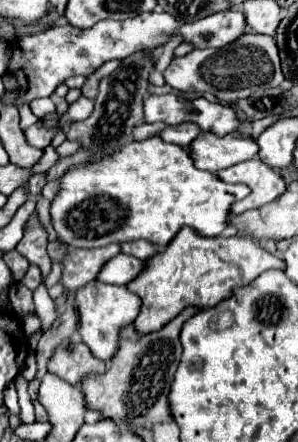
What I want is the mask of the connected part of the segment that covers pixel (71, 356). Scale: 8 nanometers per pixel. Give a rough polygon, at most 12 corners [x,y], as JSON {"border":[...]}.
{"border":[[83,342],[57,346],[49,364],[63,380],[77,384],[107,370]]}

